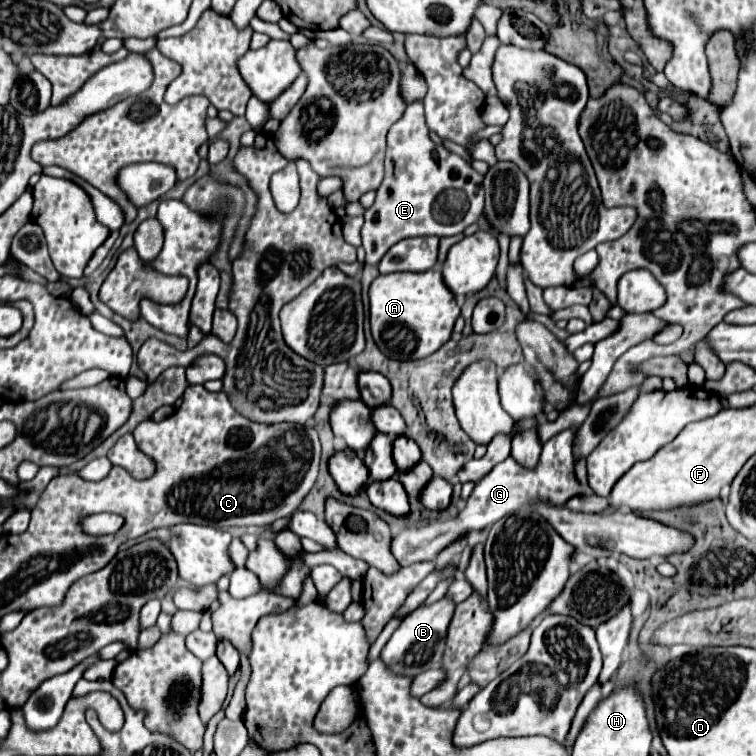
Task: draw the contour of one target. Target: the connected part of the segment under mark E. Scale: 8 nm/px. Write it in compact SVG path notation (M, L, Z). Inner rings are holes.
M414 100L406 106L402 118L388 132L388 150L386 150L386 176L376 192L376 202L364 214L362 226L362 244L366 250L366 264L378 264L390 246L402 238L412 236L454 236L464 232L466 226L474 224L484 210L484 192L482 192L482 174L478 174L468 162L460 156L448 152L444 146L438 146L430 138L430 130L424 122L424 102Z

